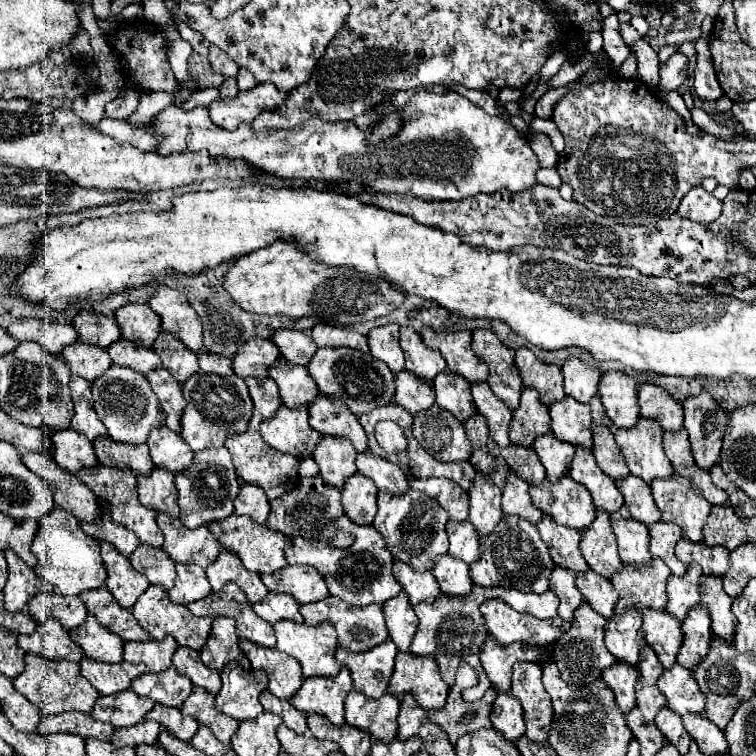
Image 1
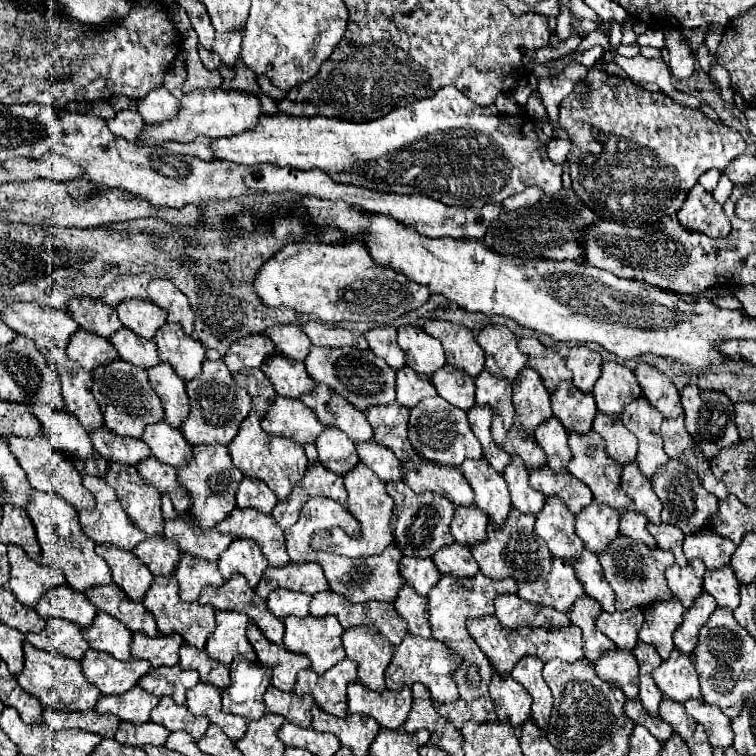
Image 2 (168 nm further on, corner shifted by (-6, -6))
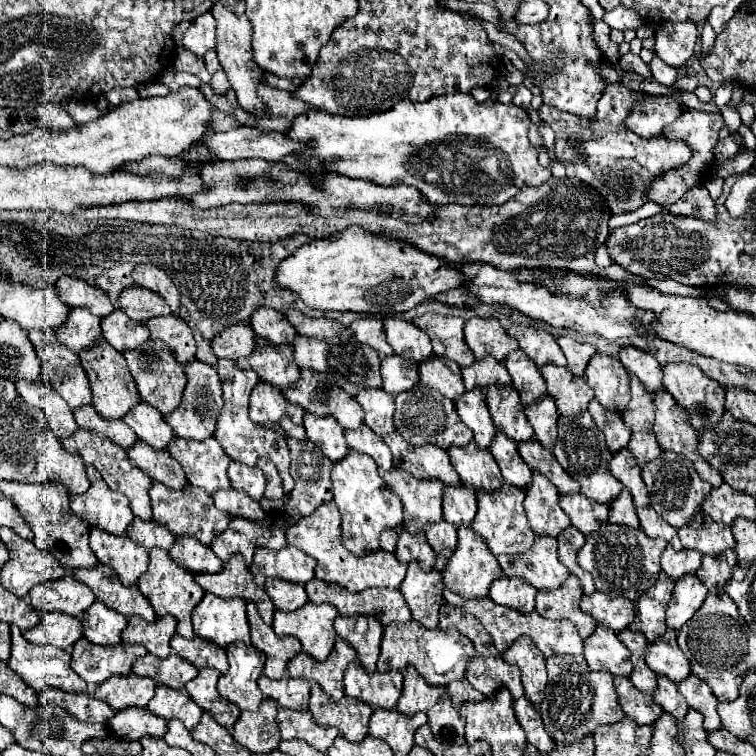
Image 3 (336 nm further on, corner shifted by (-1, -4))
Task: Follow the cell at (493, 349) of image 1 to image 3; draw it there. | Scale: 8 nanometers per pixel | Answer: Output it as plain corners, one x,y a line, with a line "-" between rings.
471,318
463,326
465,342
481,360
485,354
493,354
497,360
505,360
511,350
517,350
517,340
513,340
505,328
495,318

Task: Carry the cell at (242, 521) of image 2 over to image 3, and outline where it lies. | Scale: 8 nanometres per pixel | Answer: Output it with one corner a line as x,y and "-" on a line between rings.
235,488
217,490
213,494
213,500
215,500
215,506
221,512
227,512
229,516
241,516
241,518
253,518
253,520
263,520
267,516
259,506
259,502
249,498
247,492
241,492

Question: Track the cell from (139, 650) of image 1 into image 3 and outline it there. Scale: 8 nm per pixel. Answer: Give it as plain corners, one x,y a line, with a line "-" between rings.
169,614
157,618
155,622
145,622
141,616
131,616
121,638
127,644
145,644
151,654
167,658
171,652
169,640
175,634
175,624
177,622

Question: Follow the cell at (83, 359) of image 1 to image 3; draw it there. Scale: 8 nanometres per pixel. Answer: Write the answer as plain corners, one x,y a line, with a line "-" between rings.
71,308
65,324
57,330
57,340
59,340
61,344
65,344
69,350
81,352
81,350
85,350
85,348
89,348
89,346
93,346
93,344
99,344
99,342
103,340
99,322
101,322
101,318
95,316
95,314
91,314
87,308

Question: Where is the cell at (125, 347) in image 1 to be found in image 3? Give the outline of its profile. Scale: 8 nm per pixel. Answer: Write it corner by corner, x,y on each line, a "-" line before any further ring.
121,308
113,310
109,316
101,320
103,338
119,352
139,348
145,340
149,340
149,330
145,324
131,320

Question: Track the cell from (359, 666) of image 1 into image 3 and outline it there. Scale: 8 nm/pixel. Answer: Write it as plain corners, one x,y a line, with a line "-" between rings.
361,614
359,616
337,616
335,630
341,638
353,644
363,668
367,672
375,672
383,624
379,620
373,620
371,616
361,616

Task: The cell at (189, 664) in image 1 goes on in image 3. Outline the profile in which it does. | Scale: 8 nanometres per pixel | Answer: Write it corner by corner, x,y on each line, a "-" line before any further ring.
173,636
171,638
171,648
185,660
189,660
191,664
195,664
197,668
215,668
219,672
225,672
227,668
227,656
225,656
225,648
203,640
199,636
185,640
183,636

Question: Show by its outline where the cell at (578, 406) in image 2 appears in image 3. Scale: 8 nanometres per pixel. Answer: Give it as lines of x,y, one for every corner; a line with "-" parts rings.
555,364
541,366
541,374
547,382
547,392
555,398
561,414
569,416
587,410
593,390
587,386
583,376
573,376
573,372

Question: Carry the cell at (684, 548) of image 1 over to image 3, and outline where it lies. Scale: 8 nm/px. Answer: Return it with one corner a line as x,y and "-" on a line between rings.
699,512
697,518
687,522
677,530
685,548
697,548
701,554
717,554
721,550
733,548
735,540
731,528
723,522
715,522
705,512

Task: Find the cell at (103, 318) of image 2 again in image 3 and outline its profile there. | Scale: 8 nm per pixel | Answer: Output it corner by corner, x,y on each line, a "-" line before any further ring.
61,276
55,284
61,300
71,306
71,308
77,308
77,306
85,306
89,308
93,314
97,314
99,318
105,318
109,312
113,312
113,306
107,298
107,294
97,288
97,286
91,286
87,284
85,280
81,278
73,278
73,276

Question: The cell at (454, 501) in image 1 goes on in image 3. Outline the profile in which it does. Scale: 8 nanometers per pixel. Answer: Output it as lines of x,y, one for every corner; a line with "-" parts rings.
399,432
383,438
393,452
393,466
401,468
417,478
437,478
447,486
461,484
455,468
449,462
447,450
433,444
413,446

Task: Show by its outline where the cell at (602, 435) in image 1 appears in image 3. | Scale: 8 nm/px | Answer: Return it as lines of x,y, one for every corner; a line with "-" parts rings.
595,398
589,402
587,410
593,416
597,428
605,434
605,442
607,442
607,446
609,446
609,450
613,454
627,446
627,442
631,438
631,430
623,424
623,420
621,420
621,416
617,412
609,412

